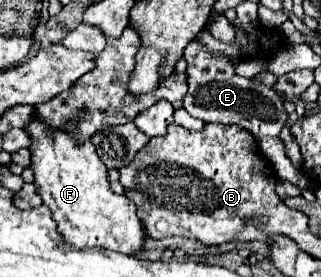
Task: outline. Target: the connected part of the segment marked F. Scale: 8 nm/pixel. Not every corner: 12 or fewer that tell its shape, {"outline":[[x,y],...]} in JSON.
{"outline":[[34,114],[30,170],[64,240],[128,256],[136,206],[90,140]]}

